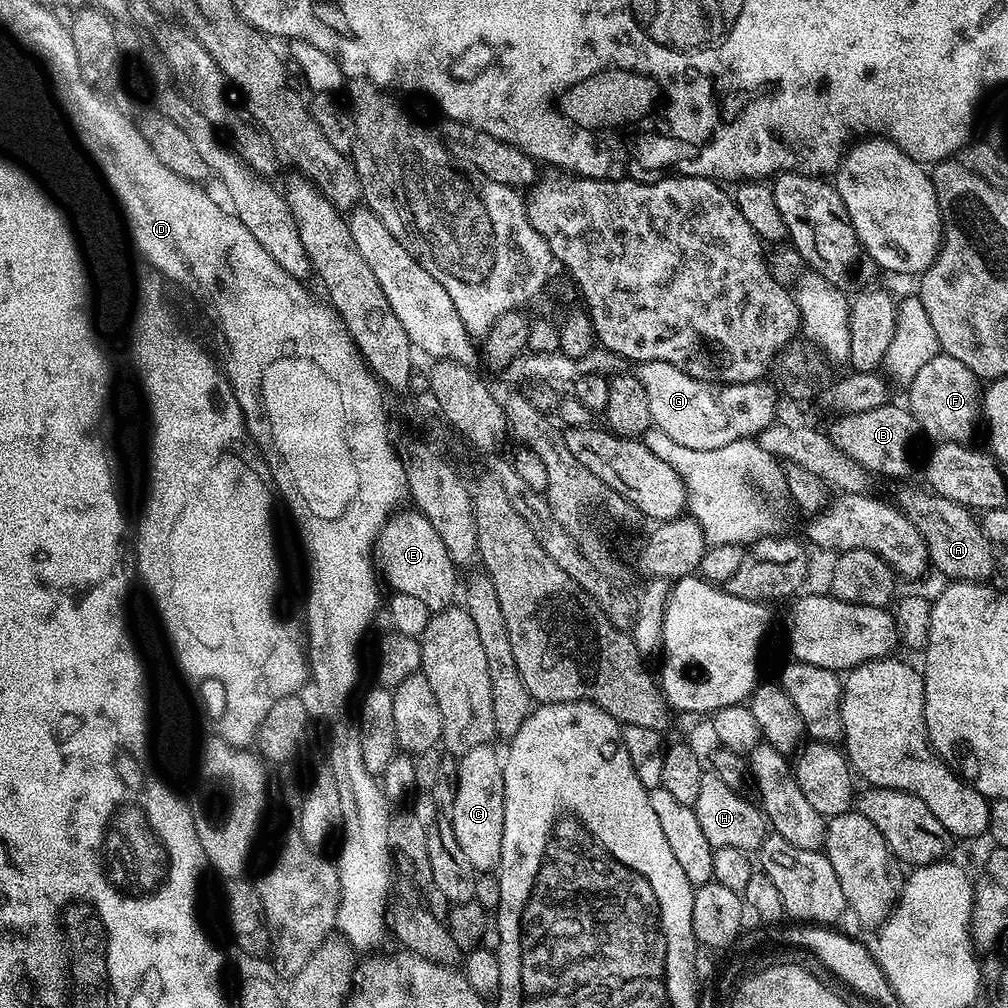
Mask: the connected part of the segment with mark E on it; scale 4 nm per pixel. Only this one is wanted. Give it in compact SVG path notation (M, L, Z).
M420 511L399 512L388 517L374 543L374 564L383 583L388 583L392 592L410 594L426 602L429 610L449 607L453 603L452 591L458 588L457 565L443 545L442 538Z

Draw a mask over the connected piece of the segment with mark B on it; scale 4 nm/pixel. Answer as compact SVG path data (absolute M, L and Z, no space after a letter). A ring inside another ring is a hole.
M889 402L874 410L840 414L835 419L836 421L830 426L827 425L826 428L829 438L834 442L834 446L838 446L838 450L842 450L850 458L857 460L869 474L876 475L876 472L880 476L908 476L911 474L912 443L915 442L916 436L918 437L918 429L916 420L907 407L899 408L895 402Z

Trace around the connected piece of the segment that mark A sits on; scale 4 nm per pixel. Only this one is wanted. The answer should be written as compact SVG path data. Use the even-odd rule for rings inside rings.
M921 486L921 488L904 488L894 497L894 500L900 511L919 532L925 546L928 547L931 567L933 569L936 567L942 575L949 576L947 578L949 581L975 580L977 582L988 582L993 579L992 575L997 575L998 556L994 551L994 545L992 541L984 537L984 532L980 528L977 517L969 509L963 508L958 502L954 502L950 498L936 495L935 492L924 486Z

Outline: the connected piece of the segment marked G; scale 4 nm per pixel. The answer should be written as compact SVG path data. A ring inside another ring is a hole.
M643 361L637 365L634 375L642 382L646 390L647 406L650 407L651 423L666 432L677 444L692 450L721 449L738 439L757 437L763 428L773 423L776 412L777 389L768 385L767 379L736 384L711 383L708 380L696 379L692 375L678 370L672 363Z

